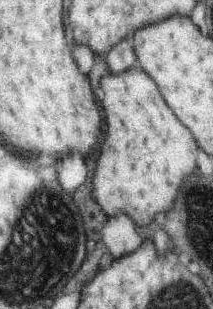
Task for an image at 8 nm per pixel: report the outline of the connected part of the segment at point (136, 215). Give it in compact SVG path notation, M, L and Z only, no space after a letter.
M125 71L121 75L107 75L101 79L103 93L103 113L107 113L107 135L103 137L103 145L99 147L99 155L93 171L93 193L103 197L105 205L101 205L107 217L115 217L117 213L125 213L135 225L143 227L153 221L155 215L167 213L173 205L175 193L179 185L195 171L195 153L197 145L191 139L189 131L173 117L163 99L157 93L155 83L139 71Z

